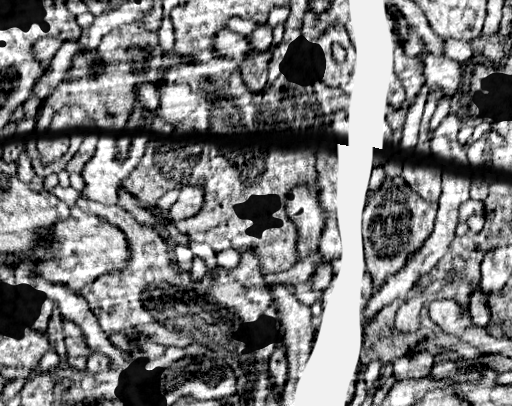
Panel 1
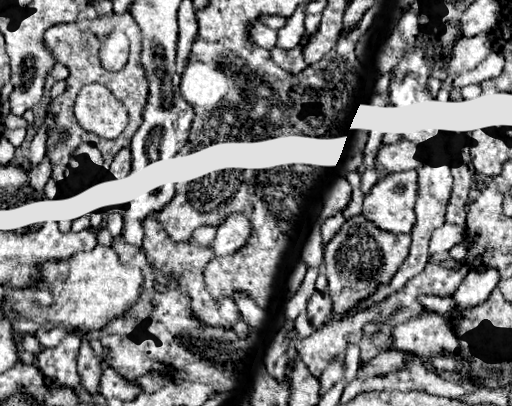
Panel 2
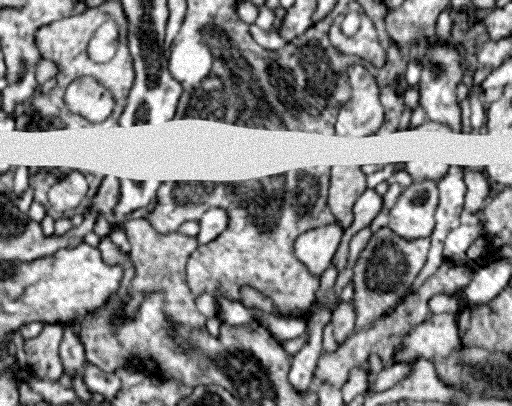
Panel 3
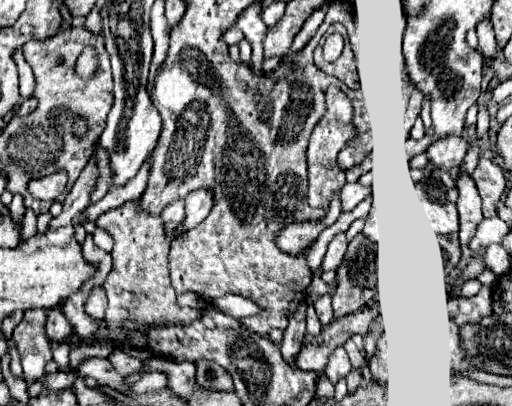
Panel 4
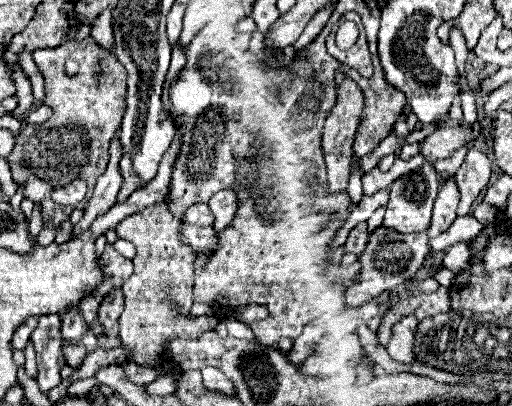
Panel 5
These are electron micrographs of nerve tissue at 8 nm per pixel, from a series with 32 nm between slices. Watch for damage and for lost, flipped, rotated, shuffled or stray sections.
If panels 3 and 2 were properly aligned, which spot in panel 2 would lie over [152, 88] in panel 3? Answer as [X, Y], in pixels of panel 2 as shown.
[163, 109]

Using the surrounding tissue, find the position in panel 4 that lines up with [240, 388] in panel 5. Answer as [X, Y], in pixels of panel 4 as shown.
[235, 380]

